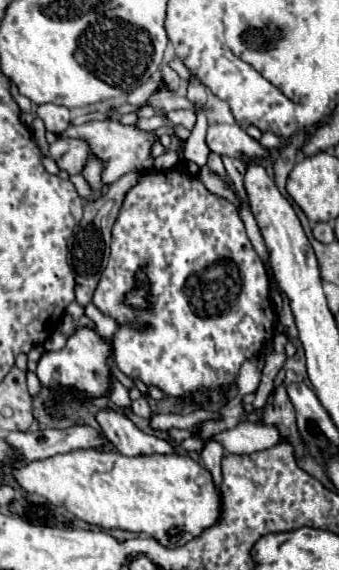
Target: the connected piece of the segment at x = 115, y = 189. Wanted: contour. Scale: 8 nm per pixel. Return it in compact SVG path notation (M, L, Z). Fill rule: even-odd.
M129 171L119 181L109 185L109 189L105 189L101 199L85 205L83 219L79 221L79 225L73 231L73 237L71 237L71 267L73 267L73 273L75 273L75 281L77 281L75 283L75 297L77 297L75 301L83 307L93 299L93 293L97 289L97 281L99 281L101 273L105 271L105 265L107 265L107 259L109 259L111 229L117 221L117 215L119 215L119 209L123 205L127 191L137 185L139 177L141 177L141 171Z

